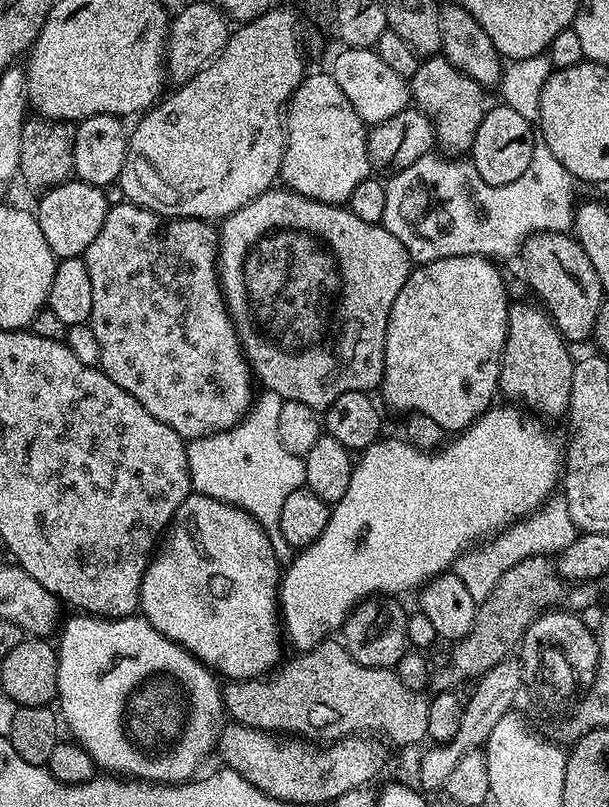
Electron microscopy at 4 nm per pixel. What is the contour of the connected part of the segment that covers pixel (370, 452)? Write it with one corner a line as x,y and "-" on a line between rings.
499,406
489,408
480,419
475,420
470,427
459,433
453,439
456,440
453,444
445,443
439,450
416,448
400,438
398,440
381,438
375,444
371,444
370,447
364,449
362,455
355,461
350,486
346,486
346,494
342,494
340,501
331,509
326,530
322,530
320,537
311,546
297,551
295,553
296,561
289,568
287,565
283,569
278,607
287,643
289,640
301,653
309,652
311,648
317,648
319,644
325,643
331,637
328,636
331,632
339,633
343,629
348,617
352,615
357,605
367,601
364,600
367,596
372,596
375,592
381,592
384,596
400,596
403,592
412,591
412,593
415,593
423,588
428,581
433,580
434,577
447,573
455,565
456,560
469,550
470,546
484,540
482,539
483,536
486,536
485,538
491,537
493,534
508,528
509,525
531,517
541,507
542,504
540,503
551,494
552,487
555,484
557,487
558,477
562,472
561,449
559,452
556,449
555,442
544,433
544,428
539,424
539,422
541,423
539,419
536,419
537,421
524,420
523,414
525,415
525,413
519,407
504,407
508,408
499,408

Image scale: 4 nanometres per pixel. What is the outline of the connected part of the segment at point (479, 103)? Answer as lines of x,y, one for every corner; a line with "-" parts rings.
440,54
421,59
416,73
410,77
411,99
415,107
432,121
435,143
444,154
471,153
476,131
486,111
483,95
480,84
459,72

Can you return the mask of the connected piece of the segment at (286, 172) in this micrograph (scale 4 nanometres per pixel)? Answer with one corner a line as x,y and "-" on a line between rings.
331,71
305,75
291,98
286,101
284,121
284,153
279,179
283,187
307,200
323,204
347,205
358,182
369,179
373,171
368,156
368,133
364,120
358,118
354,106
342,94

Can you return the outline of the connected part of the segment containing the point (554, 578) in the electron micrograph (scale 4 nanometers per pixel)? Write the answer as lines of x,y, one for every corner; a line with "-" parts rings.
547,555
528,557
506,570
489,597
478,604
472,633
453,645
448,674
440,675
435,687
446,690
453,680
479,678
509,659
521,647
529,626
545,612
555,609
565,592
565,581
556,573
555,563

